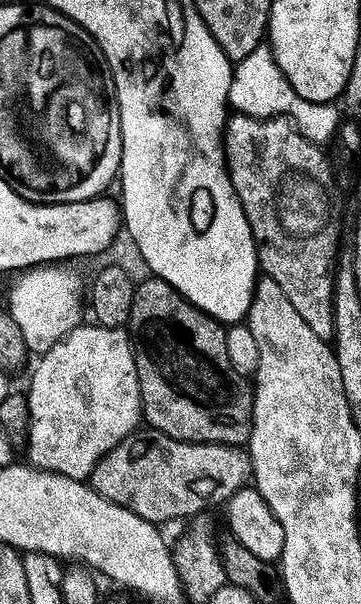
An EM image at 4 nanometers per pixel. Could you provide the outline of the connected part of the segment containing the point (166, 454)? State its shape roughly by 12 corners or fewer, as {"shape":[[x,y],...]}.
{"shape":[[138,431],[91,473],[145,520],[224,505],[250,479],[240,447]]}

